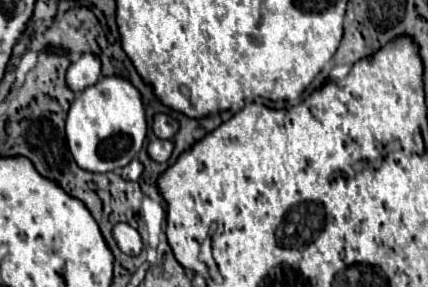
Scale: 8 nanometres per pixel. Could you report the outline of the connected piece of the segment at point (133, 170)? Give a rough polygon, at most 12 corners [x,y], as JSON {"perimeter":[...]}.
{"perimeter":[[138,159],[122,169],[122,177],[138,181],[144,171]]}

